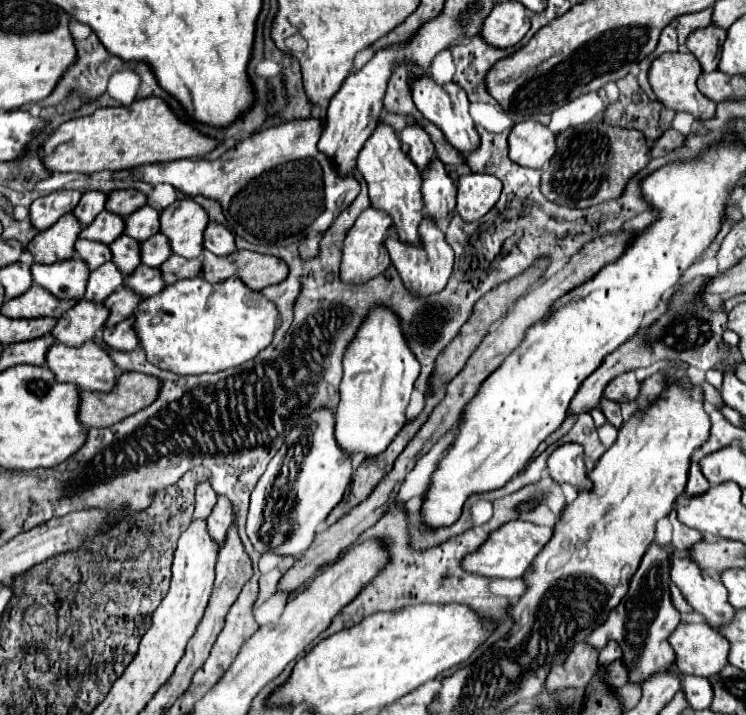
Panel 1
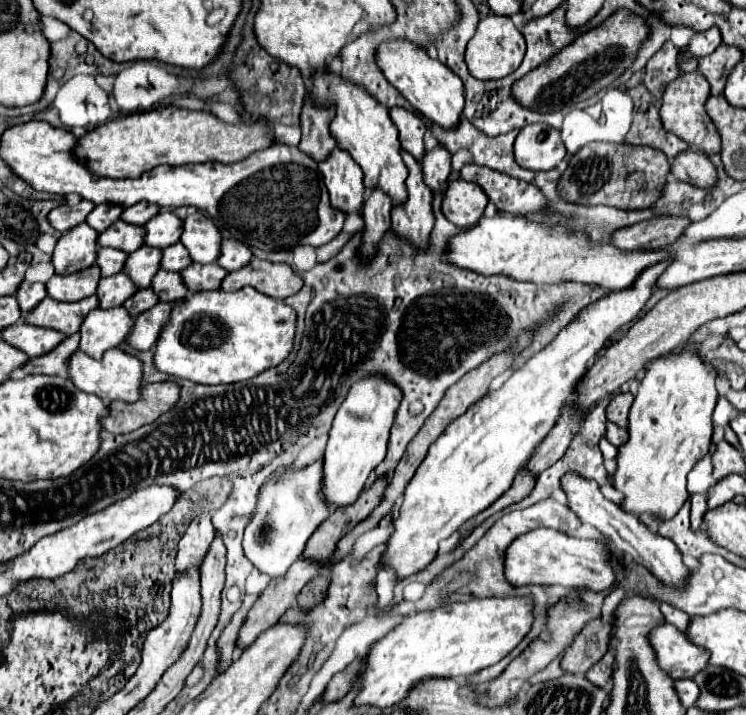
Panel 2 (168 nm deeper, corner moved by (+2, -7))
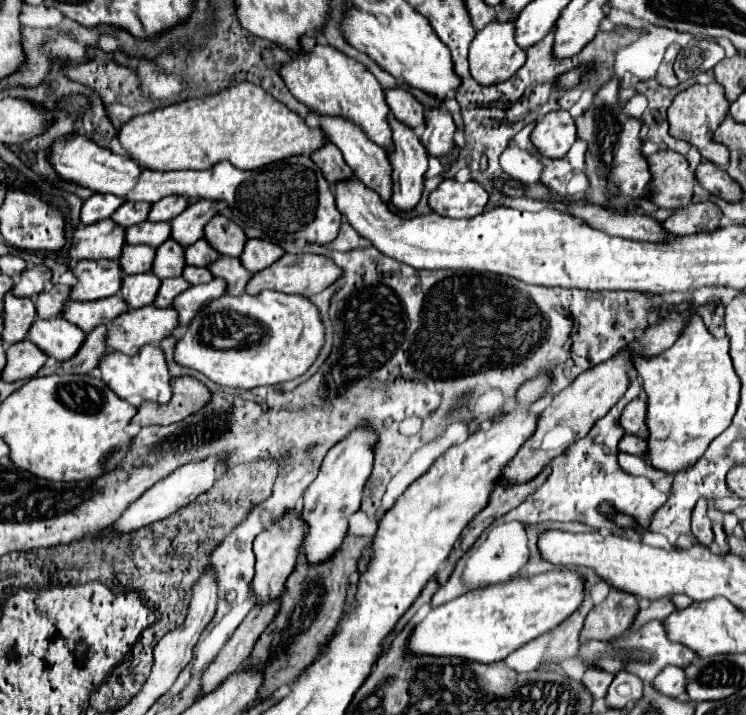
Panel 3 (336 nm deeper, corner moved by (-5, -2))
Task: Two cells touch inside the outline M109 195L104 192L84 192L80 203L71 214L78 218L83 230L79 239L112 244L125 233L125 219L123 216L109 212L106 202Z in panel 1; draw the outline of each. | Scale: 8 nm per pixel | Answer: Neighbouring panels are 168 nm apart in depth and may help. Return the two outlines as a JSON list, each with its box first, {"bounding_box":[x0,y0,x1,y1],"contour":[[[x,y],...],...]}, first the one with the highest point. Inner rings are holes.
[{"bounding_box":[71,192,109,227],"contour":[[[84,192],[80,203],[77,203],[76,208],[71,214],[78,218],[83,227],[90,226],[96,216],[106,209],[106,202],[109,195],[104,192]]]},{"bounding_box":[79,209,125,244],"contour":[[[105,209],[98,214],[90,226],[83,227],[79,239],[112,244],[125,233],[125,219]]]}]

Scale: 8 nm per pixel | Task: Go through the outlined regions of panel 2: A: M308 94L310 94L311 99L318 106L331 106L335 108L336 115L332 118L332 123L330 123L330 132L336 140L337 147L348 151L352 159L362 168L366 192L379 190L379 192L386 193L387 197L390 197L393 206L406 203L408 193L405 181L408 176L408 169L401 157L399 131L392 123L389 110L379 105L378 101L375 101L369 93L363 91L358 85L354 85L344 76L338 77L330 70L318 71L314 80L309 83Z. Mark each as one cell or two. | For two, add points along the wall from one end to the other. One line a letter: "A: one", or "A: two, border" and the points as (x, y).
A: one

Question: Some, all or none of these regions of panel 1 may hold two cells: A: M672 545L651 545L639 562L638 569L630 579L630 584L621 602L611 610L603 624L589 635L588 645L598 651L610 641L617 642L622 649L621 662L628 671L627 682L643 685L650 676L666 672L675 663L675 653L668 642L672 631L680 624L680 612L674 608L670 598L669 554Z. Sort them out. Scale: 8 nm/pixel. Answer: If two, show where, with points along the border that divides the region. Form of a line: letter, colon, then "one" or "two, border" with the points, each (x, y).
A: one

